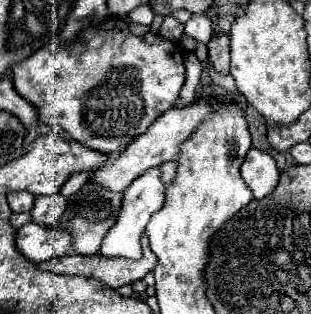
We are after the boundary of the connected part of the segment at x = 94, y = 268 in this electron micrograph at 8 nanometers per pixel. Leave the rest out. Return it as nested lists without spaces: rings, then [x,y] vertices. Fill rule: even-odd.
[[[142,237],[142,259],[130,261],[130,259],[114,259],[114,257],[102,257],[102,255],[64,255],[46,263],[38,263],[40,269],[48,269],[54,273],[64,275],[82,275],[102,281],[104,285],[118,289],[122,285],[130,285],[138,279],[144,279],[146,273],[150,273],[156,267],[156,255],[150,249],[148,237]]]

